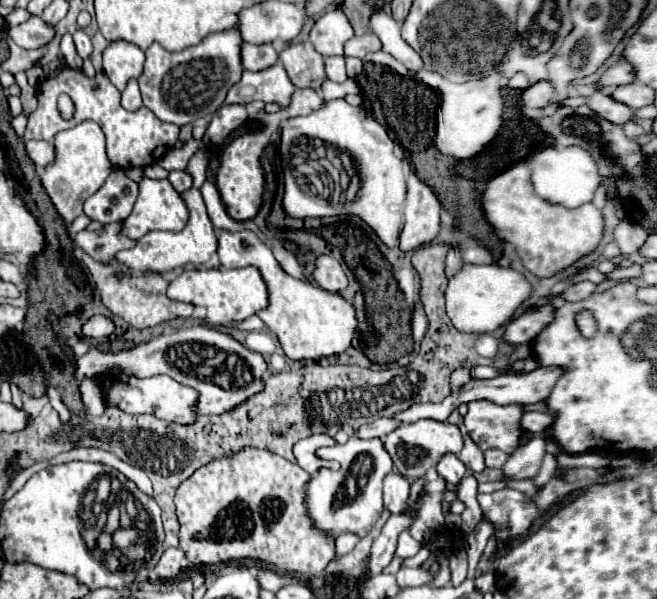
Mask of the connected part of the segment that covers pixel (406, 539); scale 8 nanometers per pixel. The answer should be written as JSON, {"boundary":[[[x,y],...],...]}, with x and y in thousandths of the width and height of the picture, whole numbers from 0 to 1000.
{"boundary":[[[619,886],[616,890],[610,890],[607,893],[607,910],[604,910],[604,923],[601,927],[607,927],[607,930],[632,930],[635,927],[635,920],[638,920],[638,913],[641,913],[641,907],[635,907]]]}

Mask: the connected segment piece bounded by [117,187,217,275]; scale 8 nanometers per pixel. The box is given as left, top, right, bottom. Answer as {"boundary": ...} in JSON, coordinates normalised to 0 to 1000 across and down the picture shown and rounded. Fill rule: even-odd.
{"boundary":[[[291,312],[288,319],[275,322],[275,329],[282,332],[282,339],[288,346],[288,356],[291,356],[282,382],[272,386],[272,389],[230,386],[221,396],[215,396],[202,416],[181,419],[178,422],[178,436],[187,439],[196,456],[233,452],[233,456],[251,459],[251,456],[275,449],[282,442],[297,442],[297,446],[300,442],[315,442],[327,429],[327,422],[330,422],[330,389],[327,389],[327,379],[324,379],[324,372],[318,366],[312,336],[306,329],[306,319]]]}

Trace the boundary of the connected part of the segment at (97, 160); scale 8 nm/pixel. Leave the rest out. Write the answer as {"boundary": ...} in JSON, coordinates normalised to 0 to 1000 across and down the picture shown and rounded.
{"boundary":[[[123,202],[120,209],[87,222],[81,242],[84,242],[87,265],[75,279],[68,279],[68,285],[62,292],[62,306],[65,306],[68,319],[75,322],[87,356],[105,376],[114,369],[114,362],[120,362],[126,356],[123,346],[126,346],[129,332],[135,326],[142,326],[160,306],[160,299],[169,292],[172,275],[166,272],[166,262],[160,252],[160,225],[145,202]]]}

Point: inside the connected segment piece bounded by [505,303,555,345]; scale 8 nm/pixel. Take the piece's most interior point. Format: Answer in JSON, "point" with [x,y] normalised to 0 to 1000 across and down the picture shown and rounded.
{"point":[801,546]}

